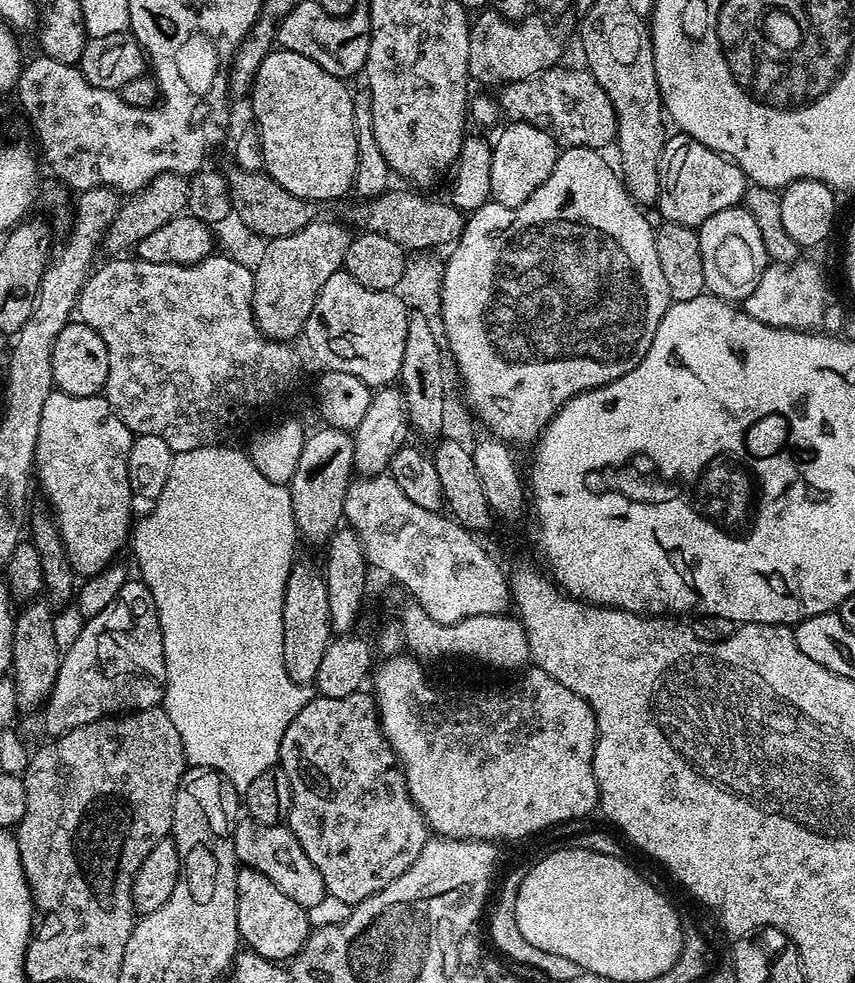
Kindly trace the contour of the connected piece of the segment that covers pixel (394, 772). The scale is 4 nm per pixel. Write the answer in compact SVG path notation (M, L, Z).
M361 690L354 694L346 694L346 698L313 695L312 699L306 702L306 706L302 706L302 710L298 710L294 722L290 722L290 726L286 726L286 734L282 734L280 743L278 764L290 778L292 787L292 805L286 827L294 834L294 838L298 838L298 846L302 846L302 850L306 850L306 858L310 858L310 862L314 862L318 874L322 874L322 882L327 895L340 899L346 906L360 904L366 898L370 898L381 892L386 886L390 886L390 882L394 882L394 878L398 878L398 874L406 871L414 862L414 858L418 858L418 854L422 854L422 846L430 839L430 829L428 823L424 821L423 814L418 810L418 806L410 798L404 769L400 767L400 762L396 759L390 742L384 736L380 717L376 710L376 697L371 691Z

